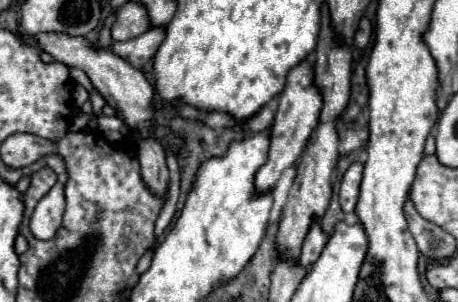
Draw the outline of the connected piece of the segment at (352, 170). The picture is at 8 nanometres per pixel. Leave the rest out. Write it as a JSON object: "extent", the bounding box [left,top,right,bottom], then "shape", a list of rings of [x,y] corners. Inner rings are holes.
{"extent":[340,161,364,213],"shape":[[[356,161],[344,173],[344,179],[340,183],[340,205],[342,205],[344,213],[354,213],[354,207],[356,207],[356,201],[358,201],[358,193],[360,193],[362,169],[364,169],[364,165],[360,161]]]}

